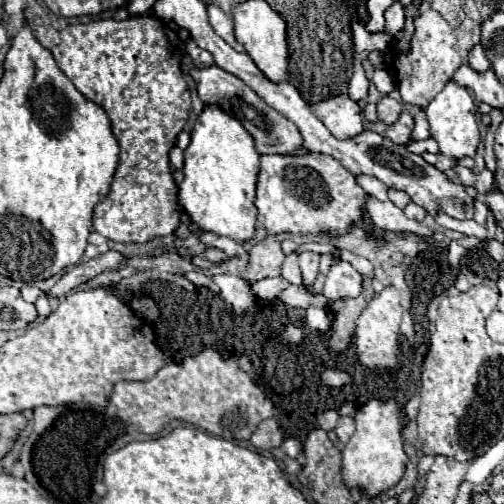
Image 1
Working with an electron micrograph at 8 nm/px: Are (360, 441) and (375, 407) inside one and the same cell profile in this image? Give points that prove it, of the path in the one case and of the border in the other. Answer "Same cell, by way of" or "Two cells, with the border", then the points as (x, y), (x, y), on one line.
Same cell, by way of (367, 440)

